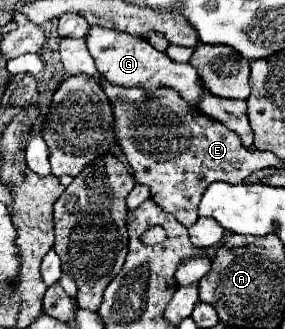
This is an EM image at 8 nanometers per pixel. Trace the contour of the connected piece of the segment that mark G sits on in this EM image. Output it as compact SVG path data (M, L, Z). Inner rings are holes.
M91 26L87 34L87 48L93 54L95 66L99 76L103 76L113 86L129 86L129 88L143 88L143 90L157 90L157 88L173 88L181 94L181 98L193 106L199 108L199 100L205 92L205 86L197 74L197 70L191 64L179 64L173 62L165 52L155 50L145 38L133 38L131 34L121 34L117 30Z

